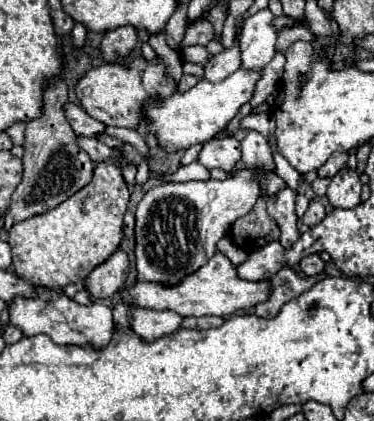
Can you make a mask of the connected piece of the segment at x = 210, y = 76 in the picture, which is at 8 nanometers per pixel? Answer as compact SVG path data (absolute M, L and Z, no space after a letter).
M237 44L229 50L223 50L221 54L213 56L207 64L205 64L205 74L203 80L209 82L219 82L225 80L227 76L231 76L235 70L241 68L241 52L237 48Z

